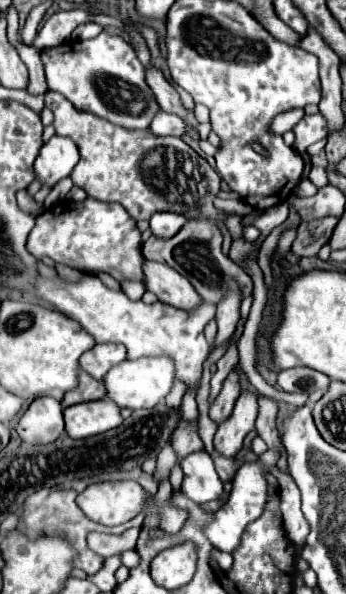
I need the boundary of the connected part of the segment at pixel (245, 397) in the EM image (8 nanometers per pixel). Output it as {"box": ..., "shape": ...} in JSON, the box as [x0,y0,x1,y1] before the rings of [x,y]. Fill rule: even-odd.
{"box":[214,390,258,458],"shape":[[[242,390],[238,396],[232,414],[218,424],[218,432],[214,436],[214,448],[226,456],[234,458],[236,452],[242,448],[244,436],[254,430],[254,420],[258,414],[258,396],[252,390]]]}

